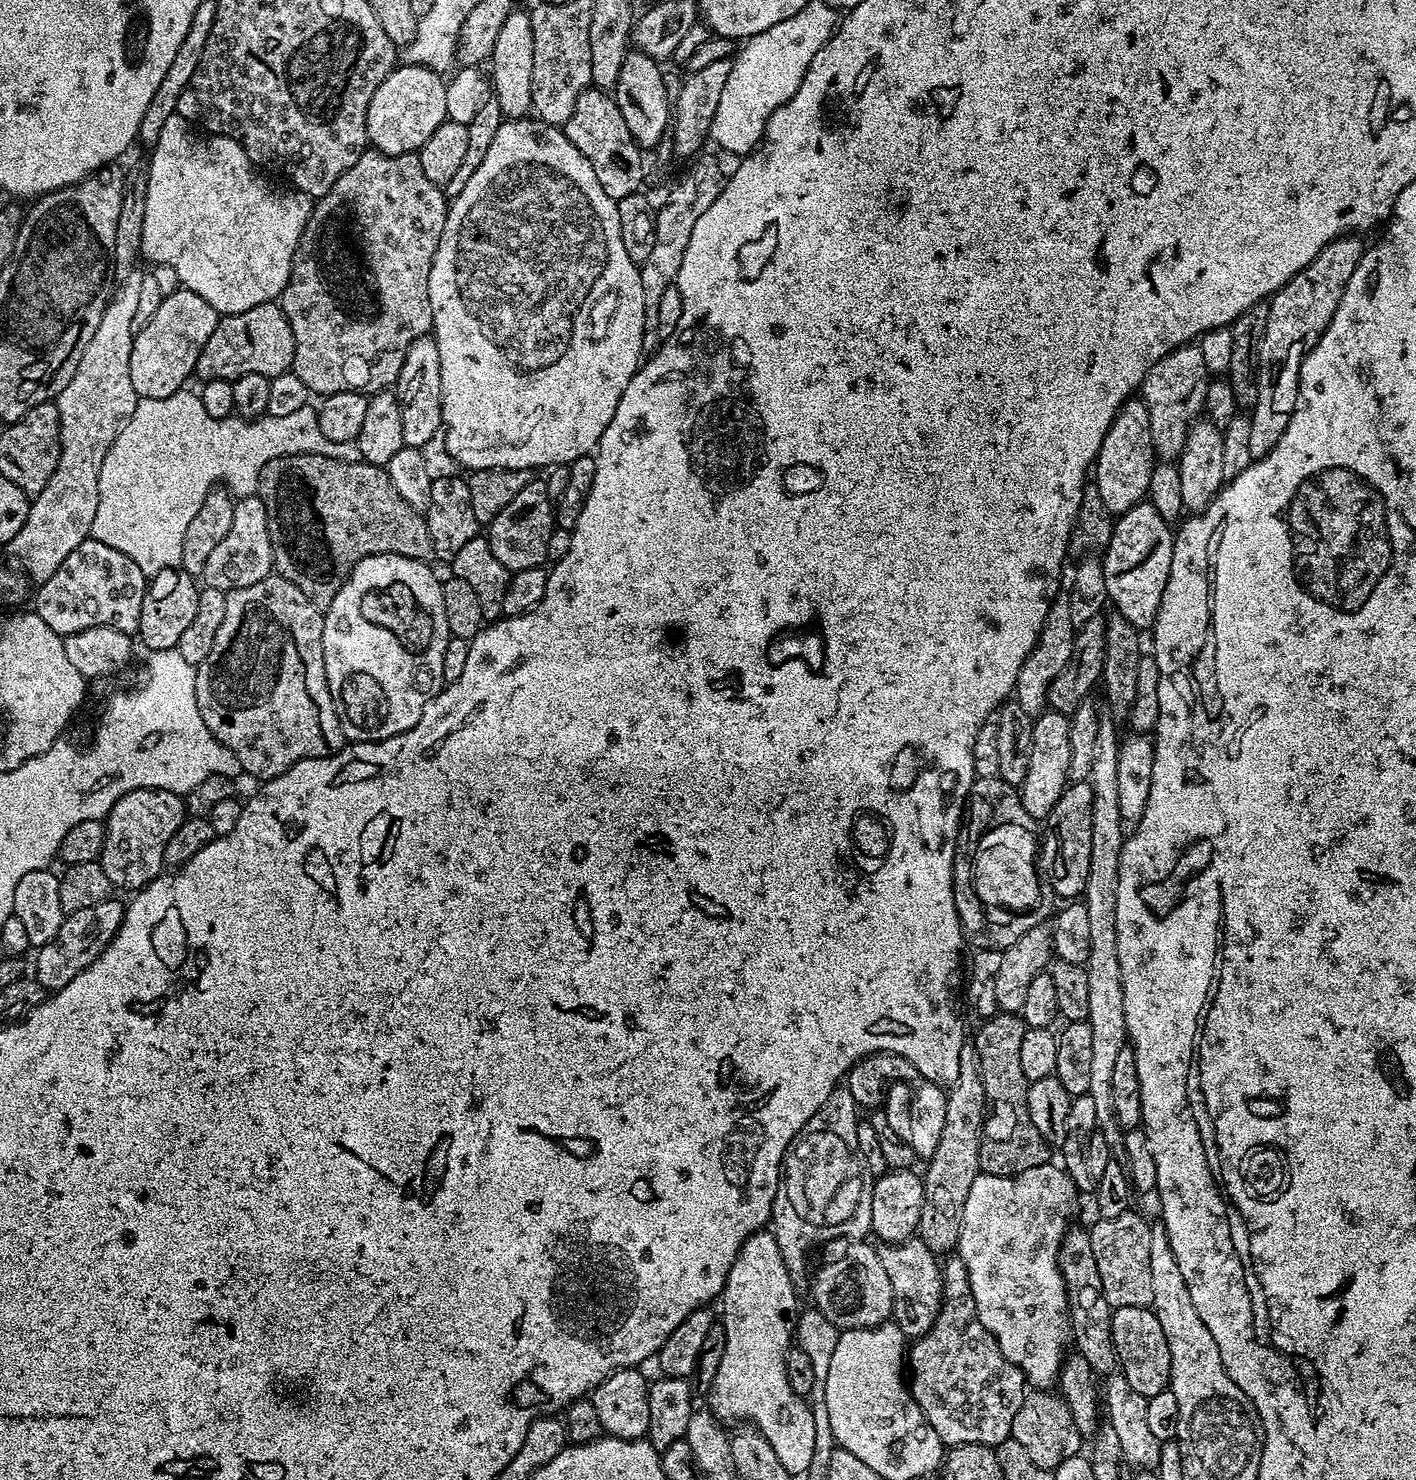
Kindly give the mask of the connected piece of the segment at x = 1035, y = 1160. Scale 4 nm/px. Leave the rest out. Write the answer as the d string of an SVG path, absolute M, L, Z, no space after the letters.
M1016 1014L989 1016L981 1024L984 1025L977 1030L974 1043L988 1106L980 1142L980 1171L995 1176L1017 1176L1022 1170L1034 1170L1034 1166L1050 1160L1050 1145L1038 1134L1034 1122L1030 1122L1030 1110L1026 1106L1030 1083L1026 1074L1022 1074L1022 1034L1026 1025Z

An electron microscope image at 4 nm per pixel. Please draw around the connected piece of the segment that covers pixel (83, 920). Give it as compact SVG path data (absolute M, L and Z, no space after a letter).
M109 898L98 902L98 906L86 906L86 910L74 910L67 913L54 938L46 942L35 953L36 972L34 978L46 990L55 990L66 986L66 982L78 978L86 966L90 966L106 950L106 946L120 929L124 920L125 905L119 904L116 898Z

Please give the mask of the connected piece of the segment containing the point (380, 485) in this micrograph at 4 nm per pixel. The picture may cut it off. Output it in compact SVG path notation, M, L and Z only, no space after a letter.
M322 454L279 456L262 466L258 495L266 506L275 575L294 582L318 609L328 609L334 594L338 594L362 558L393 552L425 562L433 559L427 519L394 490L394 482L390 482L387 471L379 464L342 462Z

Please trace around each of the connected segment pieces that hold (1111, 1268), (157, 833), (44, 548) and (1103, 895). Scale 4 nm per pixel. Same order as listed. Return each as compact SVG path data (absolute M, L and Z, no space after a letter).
M1130 1210L1126 1214L1118 1214L1118 1218L1097 1219L1096 1225L1091 1225L1088 1237L1094 1250L1094 1262L1098 1262L1098 1274L1102 1278L1102 1294L1106 1294L1106 1302L1110 1302L1113 1310L1122 1306L1142 1306L1151 1308L1154 1302L1154 1286L1150 1279L1150 1234L1152 1224L1144 1221Z
M139 788L122 794L104 820L104 841L98 861L102 870L106 870L106 878L110 878L113 889L139 890L161 875L165 871L166 842L170 842L174 830L182 826L184 819L184 801L177 793Z
M135 270L130 274L130 278L113 291L108 304L104 307L102 322L98 322L98 330L94 330L94 338L90 338L82 354L82 362L78 362L78 370L74 370L74 378L70 378L67 386L56 395L54 403L58 406L60 419L58 466L54 474L50 474L46 490L31 497L28 517L26 522L22 522L22 530L18 530L18 534L14 534L14 538L6 546L6 552L9 552L7 555L29 581L43 582L46 578L50 578L50 574L54 574L54 570L58 570L58 566L66 562L70 550L74 550L91 537L94 518L98 514L98 474L102 474L102 462L106 462L106 454L110 446L114 446L114 438L118 438L122 426L130 422L130 414L134 414L134 406L138 399L130 382L130 350L134 335L132 330L134 314L138 307L138 293L141 287L142 275Z
M1111 715L1100 716L1098 738L1094 746L1094 762L1090 762L1088 784L1094 794L1092 807L1092 821L1090 822L1090 874L1086 878L1086 886L1082 893L1082 902L1086 906L1086 914L1090 921L1090 954L1088 962L1084 965L1086 978L1090 982L1090 1010L1088 1011L1088 1025L1092 1041L1092 1061L1090 1069L1090 1090L1088 1095L1094 1098L1094 1118L1099 1134L1106 1140L1111 1148L1111 1159L1115 1163L1127 1165L1126 1146L1124 1145L1125 1129L1120 1127L1118 1118L1114 1114L1114 1065L1120 1052L1125 1051L1129 1043L1126 1030L1126 1010L1122 1006L1122 970L1118 962L1118 934L1116 933L1116 887L1118 886L1118 862L1122 854L1124 837L1126 835L1126 821L1119 809L1118 802L1118 750L1122 740L1116 737L1117 721Z

